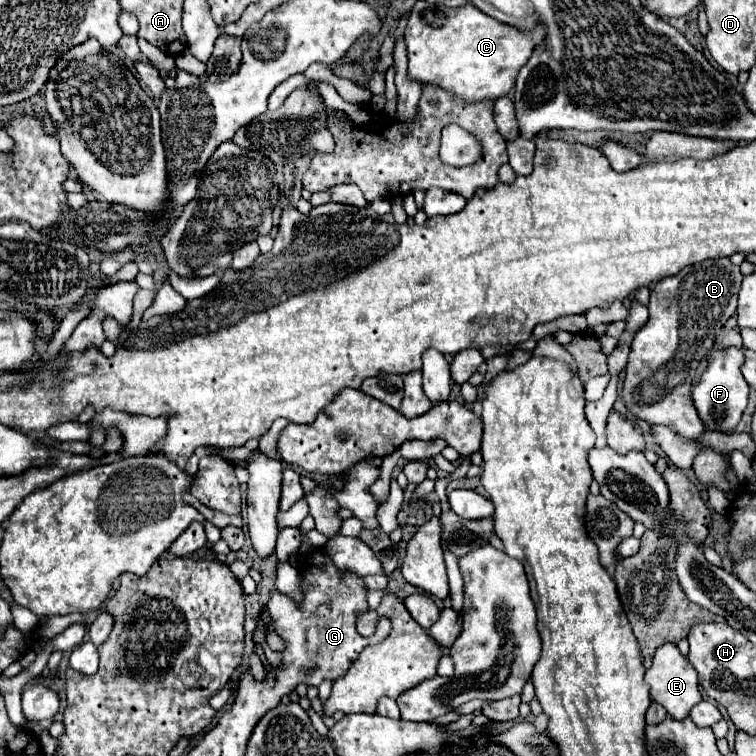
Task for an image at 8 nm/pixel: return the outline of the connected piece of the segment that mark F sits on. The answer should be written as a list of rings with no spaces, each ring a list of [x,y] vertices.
[[[737,347],[713,351],[709,355],[709,365],[701,375],[701,381],[693,389],[693,405],[705,429],[719,431],[719,433],[731,433],[741,421],[741,415],[747,407],[747,395],[749,395],[749,385],[745,383],[741,375],[741,365],[743,365],[743,353]]]

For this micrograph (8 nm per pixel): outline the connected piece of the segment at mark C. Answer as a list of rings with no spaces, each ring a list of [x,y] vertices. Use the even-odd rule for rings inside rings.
[[[417,1],[405,29],[409,57],[407,77],[423,85],[431,83],[441,87],[465,103],[497,99],[511,91],[519,67],[531,57],[533,47],[543,41],[543,35],[543,23],[539,23],[535,31],[515,31],[515,27],[487,17],[471,3],[451,9]]]

